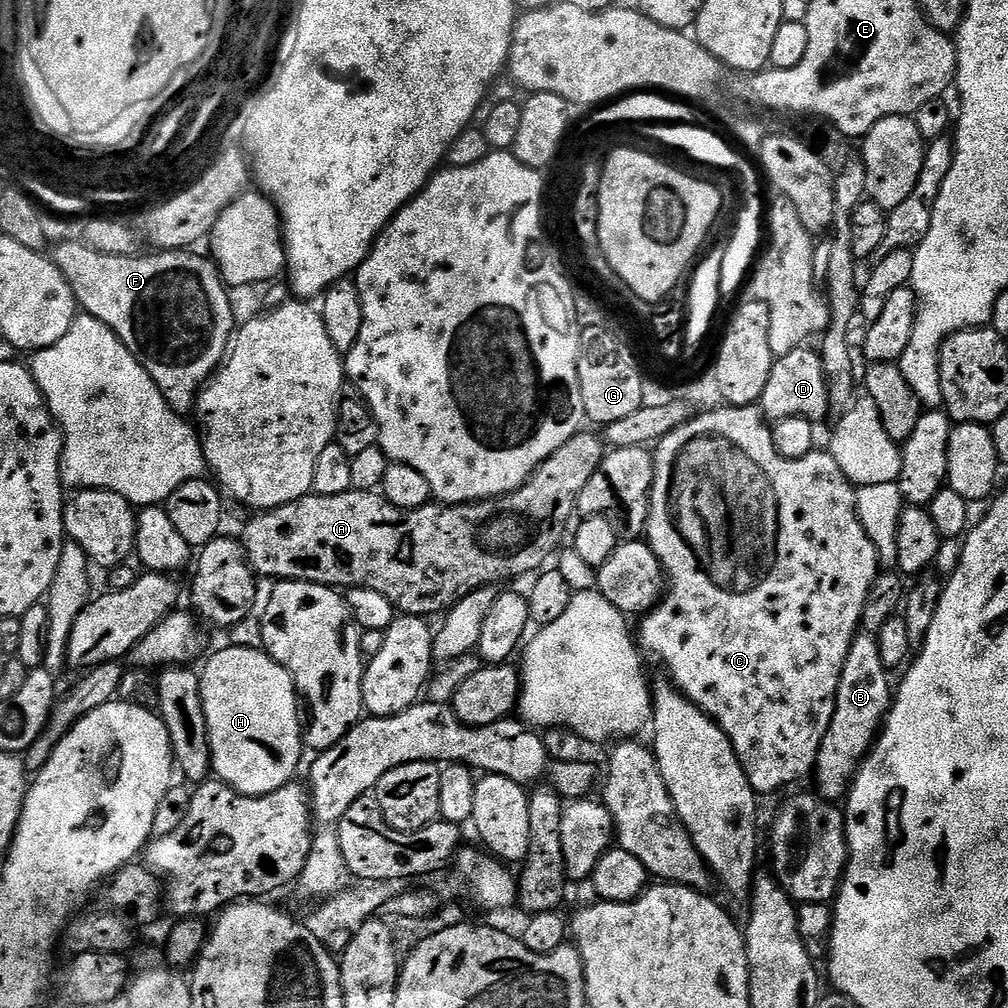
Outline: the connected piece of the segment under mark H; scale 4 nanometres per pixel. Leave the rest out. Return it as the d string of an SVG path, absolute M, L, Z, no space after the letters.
M225 647L221 652L214 653L204 672L199 673L201 702L212 751L211 771L215 779L224 781L235 792L244 796L265 796L293 783L295 776L292 775L300 768L300 755L306 752L302 739L302 704L292 675L273 656L259 647Z

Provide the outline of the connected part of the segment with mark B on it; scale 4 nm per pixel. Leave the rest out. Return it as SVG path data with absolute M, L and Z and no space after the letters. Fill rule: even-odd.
M857 634L852 640L850 654L846 654L846 666L842 666L842 678L838 682L836 691L836 705L834 706L834 718L830 718L830 726L822 738L822 746L818 750L814 777L819 795L829 802L836 802L847 797L848 790L852 786L852 779L856 776L861 760L864 759L882 721L888 715L894 699L894 684L888 681L889 669L884 667L882 654L880 653L880 641L872 634Z

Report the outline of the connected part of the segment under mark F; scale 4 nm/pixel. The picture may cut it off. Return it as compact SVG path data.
M80 239L62 241L50 252L50 259L68 279L77 305L87 315L110 326L119 340L139 356L170 406L178 413L188 414L191 408L193 411L202 386L223 365L234 339L232 300L228 297L229 289L220 278L219 267L207 255L195 256L192 250L156 250L153 253L153 256L115 256L99 252Z

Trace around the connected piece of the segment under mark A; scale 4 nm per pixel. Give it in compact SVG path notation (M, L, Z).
M588 431L576 432L570 442L558 446L521 488L489 500L466 504L429 502L421 508L399 508L379 491L353 490L333 496L309 494L277 508L257 511L253 515L256 517L244 528L244 553L248 555L253 572L261 577L373 588L384 592L401 613L425 618L431 617L431 612L443 613L466 594L477 592L488 584L499 585L500 580L535 573L547 565L544 563L548 555L559 546L568 528L568 519L577 511L582 490L592 475L601 471L606 444L597 433L596 437Z

